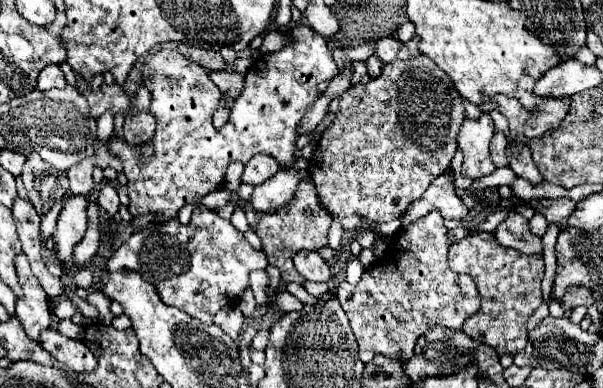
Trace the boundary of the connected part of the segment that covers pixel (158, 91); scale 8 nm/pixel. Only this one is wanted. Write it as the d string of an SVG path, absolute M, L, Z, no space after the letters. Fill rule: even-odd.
M299 24L293 28L293 38L295 42L285 46L279 52L273 54L263 54L247 72L245 76L245 88L241 96L235 100L235 114L229 116L229 122L221 128L215 130L211 124L211 116L217 110L217 100L219 100L219 90L211 82L207 70L203 70L199 64L187 60L175 50L159 50L153 56L147 58L143 66L143 84L149 84L151 92L151 112L157 118L157 132L153 138L155 144L155 154L147 164L137 162L137 152L129 144L121 142L117 136L109 142L109 148L115 156L119 156L125 164L125 176L129 180L129 212L133 216L153 212L157 214L157 222L165 222L177 216L179 208L187 202L197 202L205 194L219 190L225 182L225 170L233 160L239 160L247 164L255 154L269 154L277 158L281 166L291 164L295 156L295 140L297 140L297 126L299 120L303 118L305 110L309 104L315 102L319 96L317 84L323 80L331 80L335 72L339 72L333 54L327 48L327 38L319 36L315 30L311 30L305 24Z

